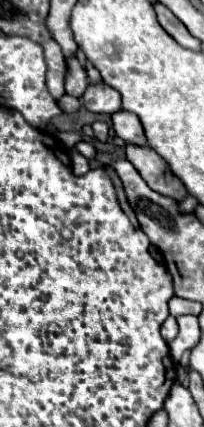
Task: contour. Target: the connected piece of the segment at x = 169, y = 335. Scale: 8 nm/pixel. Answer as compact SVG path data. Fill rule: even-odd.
M169 315L168 319L162 323L162 331L160 331L160 333L162 333L162 337L164 337L168 343L178 335L178 323L176 323L176 319L174 319L172 315Z

